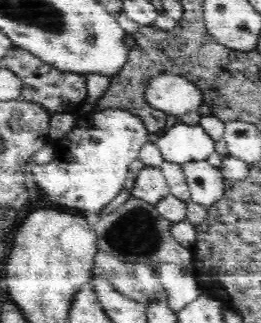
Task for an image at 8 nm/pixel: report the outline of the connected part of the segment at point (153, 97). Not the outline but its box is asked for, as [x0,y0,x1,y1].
[145,73,200,120]

